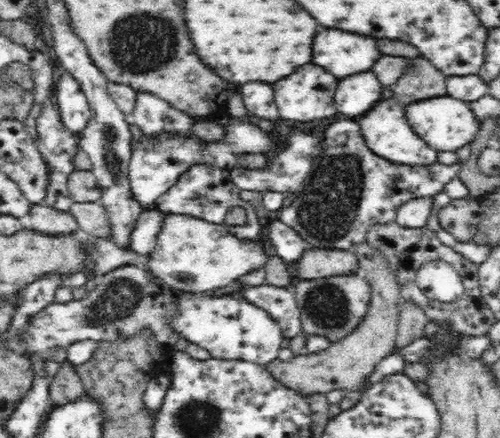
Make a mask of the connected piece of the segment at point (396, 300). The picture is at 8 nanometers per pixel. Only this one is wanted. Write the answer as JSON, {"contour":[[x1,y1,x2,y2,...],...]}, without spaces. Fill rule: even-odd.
{"contour":[[366,241,355,247,358,260,358,272,370,284,370,301,367,304,366,315,358,327,355,327,345,338,336,341,328,350,318,354,302,352,291,360,283,361,279,358,271,361,266,368,275,379,299,391,307,397,313,393,326,394,333,390,357,389,363,379,375,369,375,366,389,357,397,348,396,339,399,335,399,321,403,313,404,299,401,297,399,277,395,276,389,256,383,248]]}

